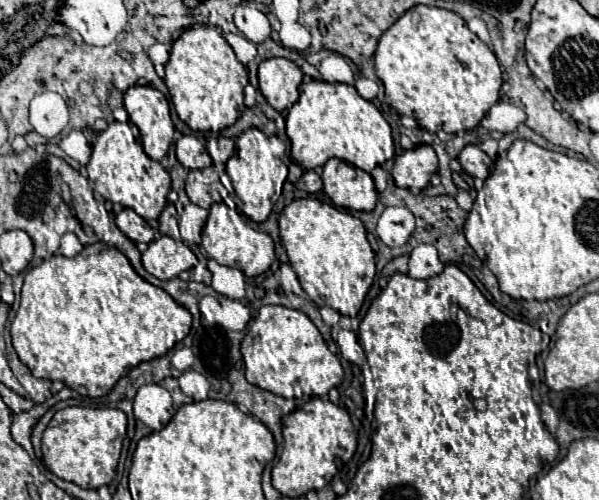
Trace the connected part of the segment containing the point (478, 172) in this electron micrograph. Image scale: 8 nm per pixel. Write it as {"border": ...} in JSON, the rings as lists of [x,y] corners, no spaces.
{"border":[[[469,144],[461,150],[459,154],[459,162],[463,166],[463,170],[473,176],[473,178],[481,178],[485,180],[491,172],[491,166],[493,166],[493,160],[475,144]]]}

